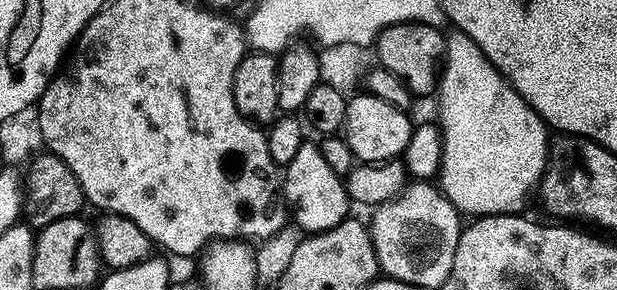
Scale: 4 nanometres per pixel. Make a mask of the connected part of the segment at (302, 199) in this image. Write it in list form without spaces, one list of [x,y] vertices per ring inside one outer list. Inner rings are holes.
[[[305,141],[283,171],[284,195],[292,202],[292,215],[304,233],[334,229],[334,225],[349,218],[350,200],[345,180],[329,165],[317,144],[315,147],[312,141]]]

